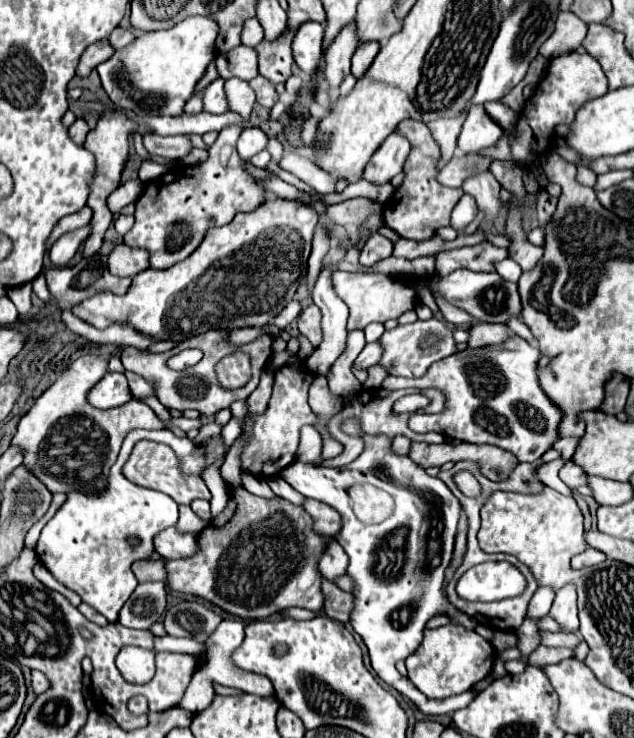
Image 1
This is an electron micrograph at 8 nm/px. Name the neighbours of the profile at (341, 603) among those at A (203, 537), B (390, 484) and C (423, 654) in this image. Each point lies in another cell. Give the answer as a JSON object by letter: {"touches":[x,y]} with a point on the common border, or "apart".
{"A":{"touches":[322,595]},"B":{"touches":[351,606]},"C":"apart"}

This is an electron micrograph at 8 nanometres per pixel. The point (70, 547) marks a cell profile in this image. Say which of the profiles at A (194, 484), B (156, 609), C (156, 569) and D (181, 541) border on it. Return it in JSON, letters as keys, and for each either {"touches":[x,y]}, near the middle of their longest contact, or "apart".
{"A":{"touches":[151,487]},"B":{"touches":[124,603]},"C":{"touches":[132,570]},"D":{"touches":[158,533]}}

